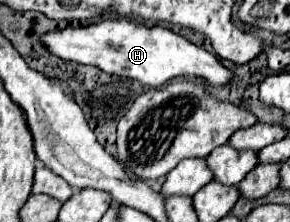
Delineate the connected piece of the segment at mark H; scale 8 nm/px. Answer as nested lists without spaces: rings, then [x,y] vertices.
[[[127,18],[105,20],[85,28],[65,28],[65,30],[49,32],[47,36],[43,36],[43,44],[51,54],[63,60],[91,64],[107,74],[139,80],[147,88],[159,88],[169,80],[183,76],[203,78],[211,88],[227,86],[233,80],[233,72],[225,68],[213,52],[207,52],[205,48],[189,42],[187,38],[167,28],[161,26],[147,28]]]

